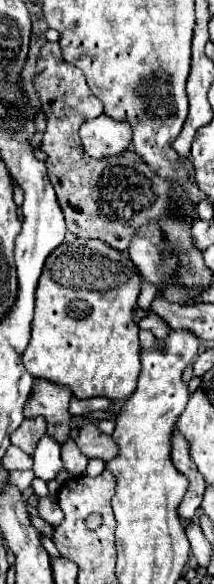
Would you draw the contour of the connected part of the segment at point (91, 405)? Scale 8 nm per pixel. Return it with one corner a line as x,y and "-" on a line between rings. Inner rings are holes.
73,398
69,402
69,412
73,416
81,416
81,414
87,414
87,412
95,412
95,410
107,410
111,406
111,400
107,398
89,398
89,400
79,400
79,398

